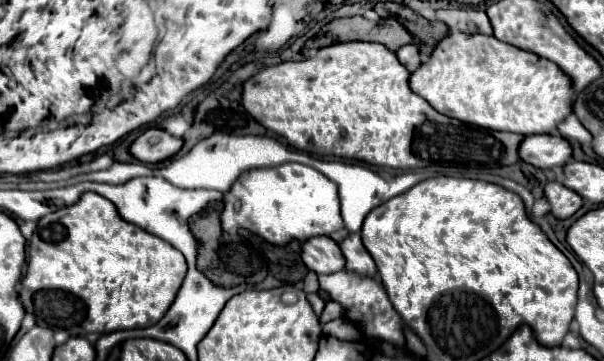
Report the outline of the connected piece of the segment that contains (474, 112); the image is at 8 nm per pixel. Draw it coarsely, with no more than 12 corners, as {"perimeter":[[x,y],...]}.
{"perimeter":[[445,36],[411,90],[461,122],[557,134],[573,82],[495,36]]}

